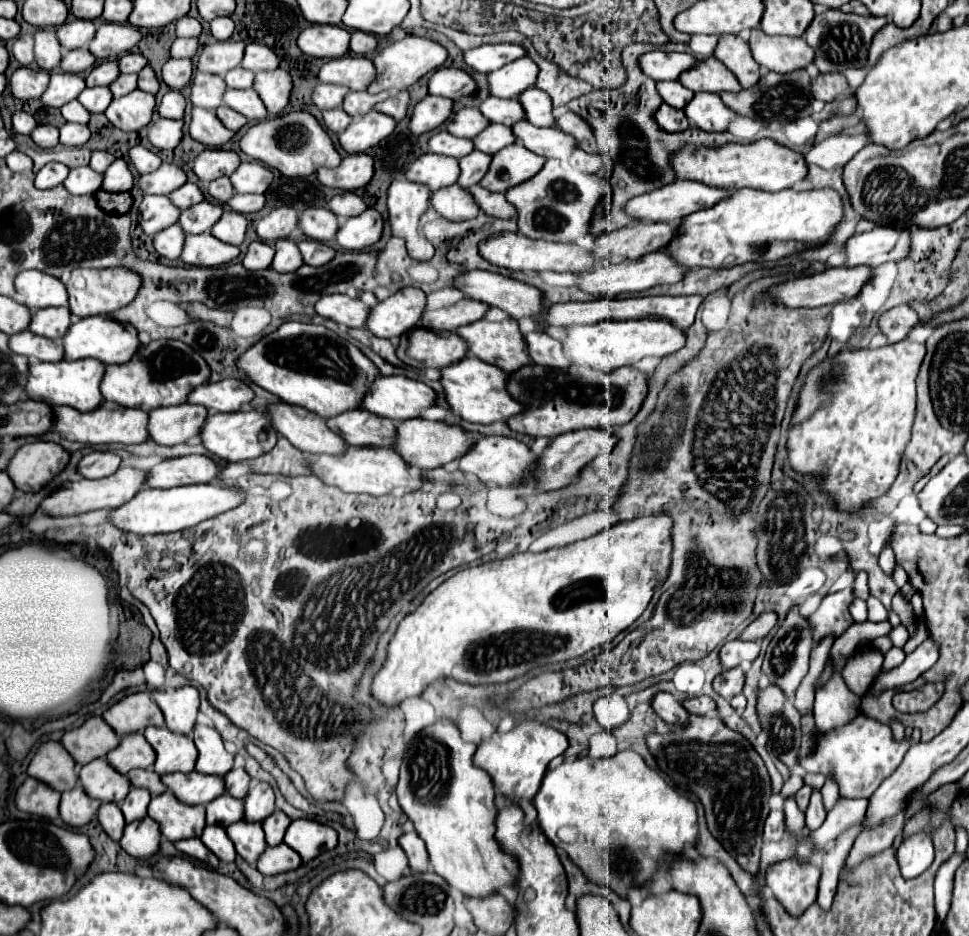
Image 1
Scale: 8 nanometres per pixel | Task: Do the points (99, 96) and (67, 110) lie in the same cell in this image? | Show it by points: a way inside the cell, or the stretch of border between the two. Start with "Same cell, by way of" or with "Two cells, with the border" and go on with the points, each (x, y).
Two cells, with the border (77, 99), (91, 114)

